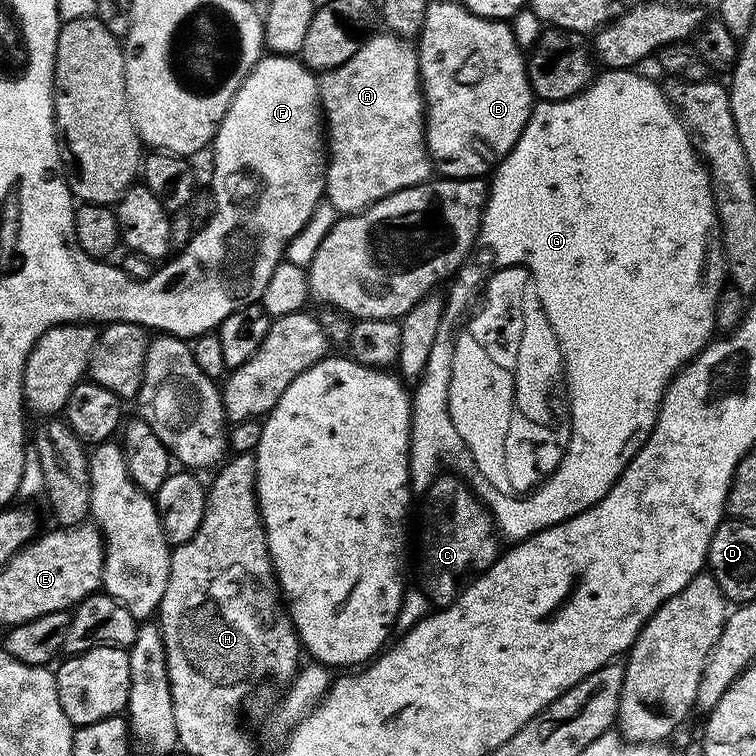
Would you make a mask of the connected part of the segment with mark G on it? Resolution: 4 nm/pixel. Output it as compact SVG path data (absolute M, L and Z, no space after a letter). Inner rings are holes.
M614 68L614 69L611 69L611 70L604 70L604 71L601 71L601 73L602 73L602 74L601 74L601 76L600 76L600 73L599 73L599 75L597 75L597 76L596 76L596 77L595 77L595 79L593 79L593 81L592 81L592 83L591 83L591 84L589 84L589 85L588 85L588 87L587 87L587 88L585 88L585 89L584 89L584 91L583 91L583 92L580 92L580 93L579 93L579 94L578 94L578 95L576 95L576 96L575 96L575 97L574 97L574 98L566 98L566 99L565 99L565 100L545 100L545 101L543 101L543 102L540 102L540 103L537 103L537 104L536 104L536 105L535 105L535 107L533 107L533 109L532 109L532 113L531 113L531 114L530 114L530 118L529 118L529 119L528 119L528 121L527 121L527 122L526 122L526 126L525 126L525 127L524 127L524 129L523 129L523 130L522 130L522 134L521 134L521 135L520 135L520 137L519 137L519 138L518 138L518 142L517 142L517 143L516 143L516 145L515 145L515 146L513 146L513 147L512 147L512 148L511 148L511 150L510 150L510 151L508 151L508 152L507 152L507 154L506 154L506 155L505 155L505 156L504 156L504 158L503 158L503 160L501 160L501 161L500 161L500 163L499 163L499 164L497 164L497 165L496 165L496 167L495 167L495 169L494 169L494 171L493 171L493 172L492 172L492 173L491 173L491 176L490 176L490 183L489 183L489 184L488 184L488 201L487 201L487 202L486 202L486 206L485 206L485 207L484 207L484 217L483 217L483 218L482 218L482 222L481 222L481 223L480 223L480 233L479 233L479 234L478 234L478 238L477 238L477 239L476 239L476 247L475 247L475 248L473 248L473 249L472 249L472 251L471 251L471 253L470 253L470 255L469 255L469 256L468 256L468 257L467 257L467 260L466 260L466 263L465 263L465 264L464 264L464 265L463 265L463 267L461 267L461 268L460 268L460 269L459 269L459 272L460 272L460 271L461 271L461 272L460 272L460 277L458 277L458 278L457 278L457 280L456 280L456 281L454 281L454 282L453 282L453 284L452 284L452 293L450 293L450 294L449 294L449 293L447 293L447 296L446 296L446 303L445 303L445 305L444 305L444 317L443 317L443 318L442 318L442 322L441 322L441 323L440 323L440 329L439 329L439 330L438 330L438 338L437 338L437 339L436 339L436 341L435 341L435 342L434 342L434 350L430 350L430 358L429 358L429 359L428 359L428 365L427 365L427 366L426 366L426 367L425 367L425 368L424 368L424 375L423 375L423 376L421 376L421 377L420 377L420 379L419 379L419 381L418 381L418 383L417 383L417 384L416 384L416 385L415 385L415 388L416 388L416 387L417 387L417 388L416 388L416 392L415 392L415 388L414 388L414 399L413 399L413 400L412 400L412 441L411 441L411 442L410 442L410 446L409 446L409 447L408 447L408 479L409 479L409 481L410 481L410 483L411 483L411 486L412 486L412 491L413 491L413 493L416 493L416 494L423 494L423 493L425 493L425 492L427 492L427 491L428 491L428 488L429 488L429 487L430 487L430 485L431 485L431 484L432 484L432 482L433 482L433 480L435 480L435 479L436 479L436 477L437 477L437 476L439 476L439 475L441 475L441 472L442 472L442 465L441 465L441 464L440 464L440 452L448 452L448 448L456 448L456 444L460 444L460 440L463 440L463 445L464 445L464 446L465 446L465 449L466 449L466 450L468 450L468 451L469 451L469 454L470 454L470 458L474 458L474 461L475 461L475 465L477 465L477 466L478 466L478 470L482 470L482 474L483 474L483 475L484 475L484 476L488 476L488 481L491 481L491 482L492 482L492 483L496 483L496 489L498 489L498 495L497 495L497 496L496 496L496 500L512 500L512 514L524 514L524 516L536 516L536 530L537 530L537 532L541 532L541 531L542 531L542 530L546 530L546 529L547 529L547 528L549 528L549 527L550 527L550 526L554 526L554 525L555 525L555 524L560 524L560 523L562 523L562 522L563 522L563 521L564 521L564 520L569 520L569 518L571 518L571 517L572 517L572 516L576 516L576 515L578 515L578 513L580 513L580 512L584 512L584 511L585 511L585 510L586 510L586 509L587 509L587 508L589 508L589 507L590 507L590 506L594 506L594 505L595 505L595 504L596 504L596 503L597 503L597 502L598 502L598 501L600 501L600 499L601 499L601 498L602 498L602 497L604 497L604 496L605 496L605 494L607 494L607 492L609 492L609 490L611 490L611 488L612 488L612 487L613 487L613 486L615 486L615 485L616 485L616 481L617 481L617 480L619 480L619 478L620 478L620 475L621 475L621 474L622 474L622 470L626 470L626 466L627 466L627 465L628 465L628 464L629 464L629 463L630 463L630 461L631 461L631 460L632 460L632 459L634 459L634 457L635 457L635 456L636 456L636 452L637 452L637 450L639 450L639 448L641 448L641 447L642 447L642 445L644 445L644 443L645 443L645 442L647 442L647 440L648 440L648 435L649 435L649 434L651 434L651 432L652 432L652 431L653 431L653 430L654 430L654 426L655 426L655 425L656 425L656 419L657 419L657 418L658 418L658 414L659 414L659 413L660 413L660 403L661 403L661 402L662 402L662 398L663 398L663 397L664 397L664 392L665 392L665 391L666 391L666 389L667 389L667 388L668 388L668 384L669 384L669 383L670 383L670 382L671 382L671 381L672 381L672 379L673 379L673 378L675 378L675 377L676 377L676 373L677 373L677 372L679 372L679 371L680 371L680 369L681 369L681 368L683 368L683 367L684 367L684 365L685 365L685 364L689 364L689 362L691 362L691 360L692 360L692 359L694 359L694 358L695 358L695 356L696 356L696 353L697 353L697 352L701 352L701 350L703 350L703 349L704 349L704 347L705 347L705 346L706 346L706 345L708 345L708 343L709 343L709 342L710 342L710 341L711 341L711 340L712 340L712 339L713 339L713 336L714 336L714 333L712 333L712 331L714 331L714 330L715 330L715 328L716 328L716 303L718 303L718 302L719 302L719 300L720 300L720 291L722 291L722 290L723 290L723 288L724 288L724 284L725 284L725 288L726 288L726 273L725 273L725 271L724 271L724 258L723 258L723 255L722 255L722 253L721 253L721 250L720 250L720 223L719 223L719 222L718 222L718 218L717 218L717 217L716 217L716 207L715 207L715 206L714 206L714 198L713 198L713 197L712 197L712 183L711 183L711 182L710 182L710 178L709 178L709 177L708 177L708 169L707 169L707 168L705 168L705 166L704 166L704 161L703 161L703 160L701 160L701 158L700 158L700 154L699 154L699 152L697 152L697 151L696 151L696 147L695 147L695 146L693 146L693 144L692 144L692 137L691 137L691 136L689 136L689 134L688 134L688 131L687 131L687 130L685 130L685 129L684 129L684 124L683 124L683 122L682 122L682 121L680 121L680 117L679 117L679 116L677 116L677 115L676 115L676 112L675 112L675 111L674 111L674 109L672 109L672 105L671 105L671 104L669 104L669 102L668 102L668 97L667 97L667 95L666 95L666 92L665 92L665 89L664 89L664 88L663 88L663 87L661 87L661 88L659 88L659 86L658 86L658 85L656 85L656 84L655 84L655 82L654 82L654 81L652 81L652 80L651 80L651 78L650 78L650 77L648 77L648 76L643 76L643 74L642 74L642 73L640 73L640 72L636 72L636 71L640 71L640 70L633 70L633 69L632 69L632 68ZM518 274L520 274L520 275L522 275L522 276L524 276L524 278L525 278L525 280L524 280L524 284L516 284L516 275L518 275ZM479 292L481 292L481 294L482 294L482 295L484 295L484 301L482 301L482 302L481 302L481 304L480 304L480 309L478 309L478 310L477 310L477 312L476 312L476 295L478 295L478 294L479 294Z

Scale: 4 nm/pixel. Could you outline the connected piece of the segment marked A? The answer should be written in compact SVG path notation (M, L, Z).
M391 34L376 35L369 35L364 45L358 50L358 54L354 54L354 58L350 58L350 62L342 62L342 66L323 73L318 80L322 120L326 125L326 148L330 153L326 160L326 200L340 214L362 212L365 208L370 207L372 204L377 204L379 200L394 194L398 190L406 190L410 186L418 186L424 180L429 179L434 172L434 165L428 155L428 145L424 143L426 109L424 106L424 94L420 87L420 67L418 66L415 47L409 41L401 40L398 36Z

